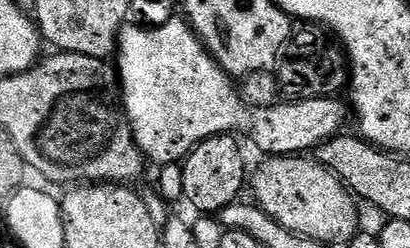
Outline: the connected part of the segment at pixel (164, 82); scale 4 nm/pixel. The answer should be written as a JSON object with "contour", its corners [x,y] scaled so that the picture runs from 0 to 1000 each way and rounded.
{"contour":[[[432,65],[420,73],[405,97],[393,105],[354,105],[349,97],[305,101],[293,125],[288,157],[288,343],[298,383],[298,440],[302,464],[312,472],[312,496],[322,504],[322,544],[337,581],[337,597],[351,621],[354,641],[363,657],[383,653],[383,673],[400,673],[420,657],[437,657],[456,637],[471,601],[488,573],[498,573],[505,556],[532,552],[537,540],[563,544],[576,524],[605,524],[602,552],[639,605],[646,629],[732,629],[744,613],[768,609],[773,589],[783,589],[788,573],[800,573],[807,556],[822,552],[841,520],[839,508],[839,427],[827,407],[827,391],[768,395],[766,403],[737,403],[710,419],[676,419],[651,427],[644,444],[617,440],[595,407],[593,375],[580,359],[578,335],[556,302],[556,294],[527,250],[524,234],[507,214],[505,185],[498,181],[490,141],[473,133],[466,105],[446,69]]]}

